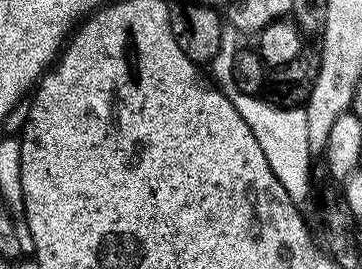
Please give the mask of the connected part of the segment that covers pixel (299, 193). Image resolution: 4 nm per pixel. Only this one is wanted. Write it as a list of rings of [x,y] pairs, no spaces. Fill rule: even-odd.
[[[237,92],[232,95],[232,100],[239,116],[243,116],[247,128],[251,128],[251,132],[255,132],[255,140],[259,140],[259,148],[263,148],[263,156],[267,156],[267,164],[271,166],[271,172],[275,174],[279,184],[283,184],[287,196],[293,202],[304,203],[304,198],[309,194],[309,157],[311,157],[309,137],[307,136],[307,120],[304,116],[293,118],[294,111],[292,109],[278,108],[272,101],[261,96],[253,97]]]

